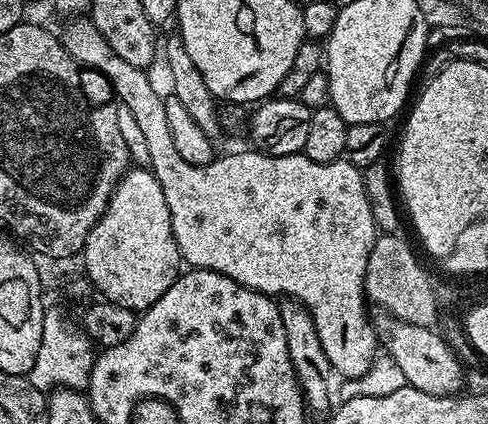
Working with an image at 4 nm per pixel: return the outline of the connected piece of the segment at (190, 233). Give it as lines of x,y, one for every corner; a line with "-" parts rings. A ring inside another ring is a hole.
89,18
71,20
74,21
60,32
61,42
68,54
83,69
99,72
108,78
115,97
132,113
132,119
144,133
148,145
148,168
156,182
160,182
160,190
164,190
164,202
168,202
168,214
172,218
172,234
183,261
190,268
224,274
245,288
267,293
271,297
293,298
312,314
316,334
320,334
320,346
324,346
324,354
328,354
331,369
348,380
364,375
373,366
380,345
371,313
366,313
368,254
376,239
376,229
362,181
363,169
352,166
344,158
325,164
312,162
312,158
305,154
283,158
265,156
257,150
234,152
231,156
219,155
215,163
204,166
184,162
168,130
168,110
163,93
154,89
153,82
146,77
143,69
128,66
128,62
124,62
124,58
120,58
108,42
104,42
100,30
96,30

